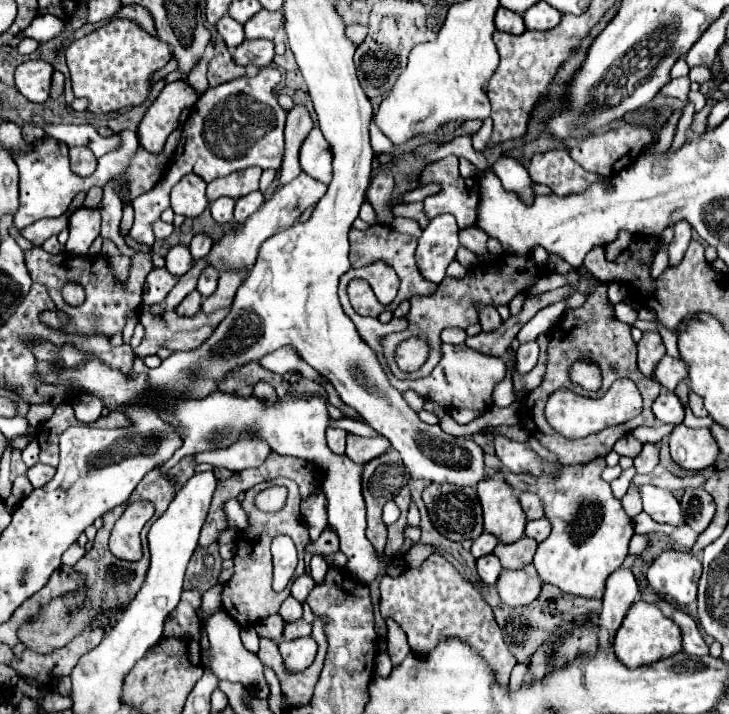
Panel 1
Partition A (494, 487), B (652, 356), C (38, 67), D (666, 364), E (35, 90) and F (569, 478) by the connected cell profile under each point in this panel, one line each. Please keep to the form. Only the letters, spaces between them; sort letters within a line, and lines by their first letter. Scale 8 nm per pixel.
A
B
C E
D
F

